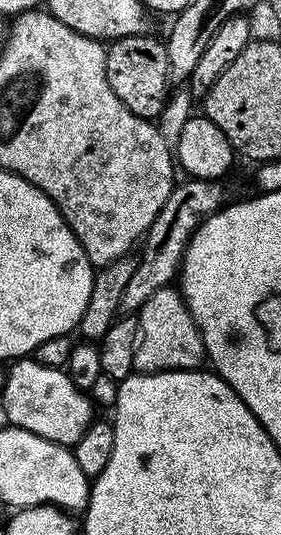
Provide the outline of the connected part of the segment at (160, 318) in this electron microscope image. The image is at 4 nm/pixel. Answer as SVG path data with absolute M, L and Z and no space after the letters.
M172 285L157 289L149 301L137 313L139 321L139 344L133 353L133 365L140 375L152 375L162 371L194 371L204 366L207 350L203 335L191 316L191 310L183 300L183 292Z

